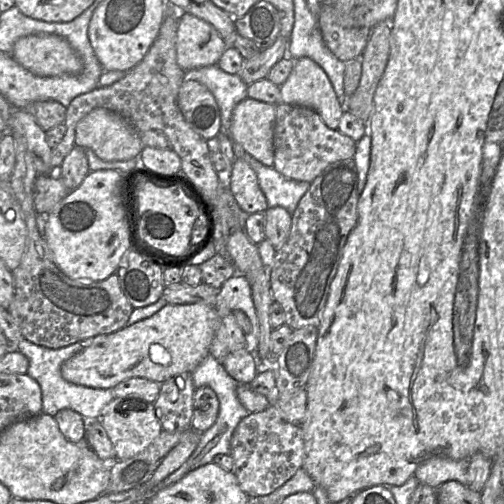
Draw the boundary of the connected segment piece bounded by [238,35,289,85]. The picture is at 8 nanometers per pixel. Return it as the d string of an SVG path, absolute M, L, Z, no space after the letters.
M279 35L274 44L251 59L243 61L238 75L247 84L267 77L271 68L287 56L288 39Z

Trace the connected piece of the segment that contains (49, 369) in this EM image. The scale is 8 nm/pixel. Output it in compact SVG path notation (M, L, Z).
M22 338L16 345L16 350L24 354L29 361L26 374L33 378L40 386L42 397L42 412L54 415L62 409L71 409L79 413L84 419L100 419L103 410L114 399L112 389L91 388L70 383L63 379L61 366L73 355L86 346L86 341L79 341L66 347L52 349L36 345Z

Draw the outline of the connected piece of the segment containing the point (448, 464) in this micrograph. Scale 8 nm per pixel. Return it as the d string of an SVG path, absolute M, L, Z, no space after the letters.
M432 457L421 463L416 471L420 483L438 488L442 483L454 480L467 486L469 458L454 460L446 457Z

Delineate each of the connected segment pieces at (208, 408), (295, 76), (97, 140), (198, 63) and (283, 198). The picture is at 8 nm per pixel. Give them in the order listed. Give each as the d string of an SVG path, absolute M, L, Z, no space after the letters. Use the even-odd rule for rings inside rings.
M210 387L195 389L193 394L191 428L201 433L206 431L215 423L218 411L218 398Z
M302 57L294 61L280 92L281 103L311 108L330 129L338 129L344 106L338 101L325 71L312 59Z
M95 108L76 125L75 146L91 149L104 161L139 159L143 149L140 133L124 117L105 108Z
M179 13L176 53L185 71L217 65L226 42L208 22L189 13Z
M233 142L233 151L235 158L243 159L255 171L268 208L280 206L293 215L300 199L309 189L310 183L283 176L273 166L266 166L252 157L235 142Z

